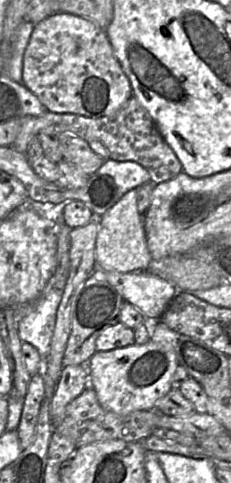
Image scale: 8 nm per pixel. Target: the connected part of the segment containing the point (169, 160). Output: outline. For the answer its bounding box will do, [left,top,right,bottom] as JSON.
[27,96,183,185]

